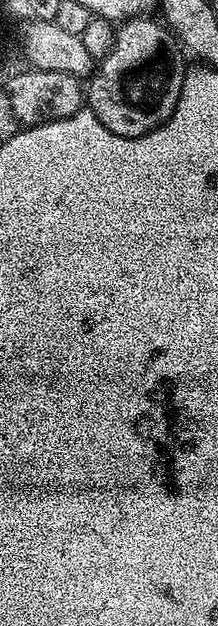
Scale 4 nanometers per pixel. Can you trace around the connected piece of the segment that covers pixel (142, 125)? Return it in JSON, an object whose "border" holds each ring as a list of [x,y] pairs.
{"border":[[[132,16],[121,21],[117,30],[115,27],[114,37],[107,47],[108,55],[101,60],[96,75],[86,82],[86,106],[93,119],[99,122],[103,129],[122,138],[137,138],[160,127],[174,112],[184,83],[186,70],[185,67],[180,67],[181,51],[178,49],[177,39],[163,21],[155,22],[148,17],[152,16]]]}

